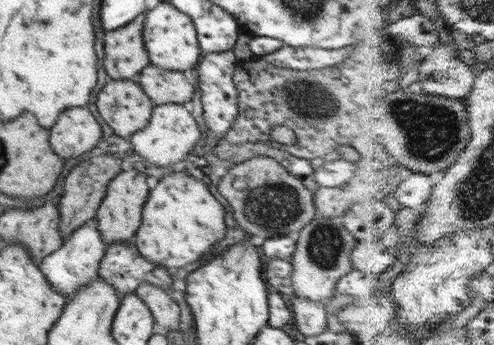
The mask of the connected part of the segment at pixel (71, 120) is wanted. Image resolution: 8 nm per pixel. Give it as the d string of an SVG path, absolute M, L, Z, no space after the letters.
M87 105L73 106L59 114L57 122L50 129L49 144L63 162L79 158L97 146L103 127Z

